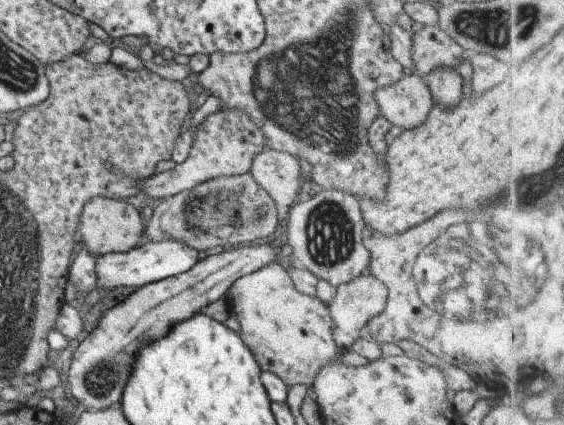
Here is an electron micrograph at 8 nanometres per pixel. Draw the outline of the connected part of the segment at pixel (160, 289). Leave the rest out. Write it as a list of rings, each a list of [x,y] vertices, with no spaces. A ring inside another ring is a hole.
[[[270,243],[225,248],[219,254],[200,259],[185,272],[134,289],[121,304],[105,311],[72,354],[65,381],[71,386],[71,396],[81,402],[81,409],[104,409],[119,403],[141,344],[162,337],[175,323],[186,321],[201,312],[204,306],[223,297],[237,277],[255,272],[273,261],[284,262],[281,254],[280,246],[272,246]]]

